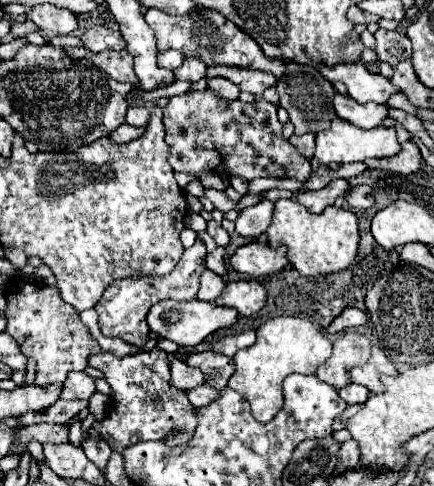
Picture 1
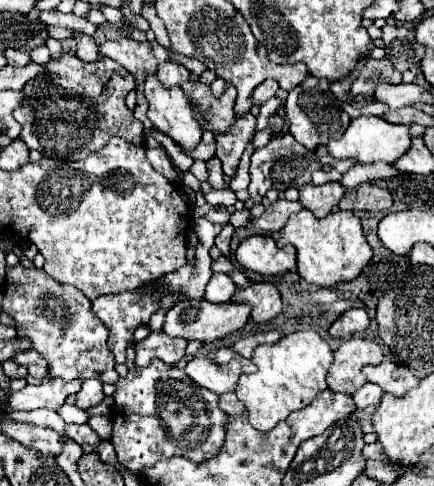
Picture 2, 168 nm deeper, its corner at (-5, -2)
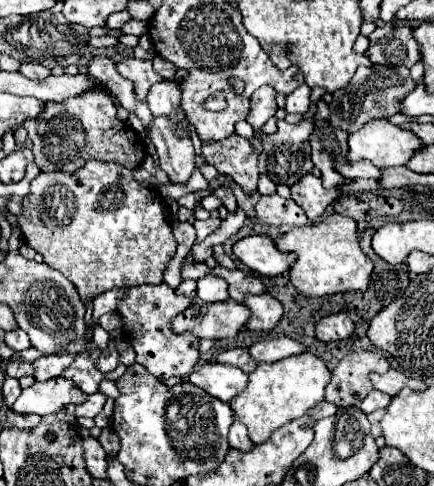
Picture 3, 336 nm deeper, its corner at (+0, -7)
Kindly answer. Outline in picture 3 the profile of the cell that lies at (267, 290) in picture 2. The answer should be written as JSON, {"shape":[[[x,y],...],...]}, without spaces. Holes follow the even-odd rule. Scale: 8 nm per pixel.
{"shape":[[[268,292],[264,294],[248,294],[244,300],[244,306],[250,308],[252,316],[246,322],[248,330],[270,330],[278,324],[278,320],[282,318],[282,304],[270,296]]]}

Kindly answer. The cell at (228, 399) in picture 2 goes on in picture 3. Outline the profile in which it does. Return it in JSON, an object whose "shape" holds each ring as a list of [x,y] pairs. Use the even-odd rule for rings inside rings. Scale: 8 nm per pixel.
{"shape":[[[234,418],[232,426],[230,426],[230,438],[228,440],[230,440],[232,448],[238,448],[238,450],[252,448],[252,442],[250,442],[250,438],[246,434],[246,426],[238,418]]]}

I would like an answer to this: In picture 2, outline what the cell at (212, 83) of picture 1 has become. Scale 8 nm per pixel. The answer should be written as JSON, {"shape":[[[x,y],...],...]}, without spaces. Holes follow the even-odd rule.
{"shape":[[[251,113],[237,117],[235,119],[235,127],[225,133],[225,135],[217,135],[217,157],[223,163],[223,173],[227,177],[235,177],[237,173],[237,165],[241,159],[241,153],[245,149],[245,145],[251,141],[255,133],[255,117]]]}

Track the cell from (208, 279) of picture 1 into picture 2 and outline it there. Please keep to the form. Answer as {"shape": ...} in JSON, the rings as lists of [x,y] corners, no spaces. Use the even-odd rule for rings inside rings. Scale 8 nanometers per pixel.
{"shape":[[[213,273],[207,283],[207,289],[205,289],[205,299],[211,303],[227,303],[227,301],[231,301],[231,295],[235,293],[235,289],[237,287],[229,275]]]}

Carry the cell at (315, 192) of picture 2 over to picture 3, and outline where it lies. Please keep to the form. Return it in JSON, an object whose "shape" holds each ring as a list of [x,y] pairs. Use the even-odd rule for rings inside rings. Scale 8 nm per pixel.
{"shape":[[[314,174],[302,176],[302,180],[298,180],[298,184],[294,184],[290,190],[294,202],[302,206],[302,210],[312,222],[316,222],[324,214],[324,210],[330,204],[334,204],[340,196],[336,188],[324,188],[322,180],[316,178]]]}

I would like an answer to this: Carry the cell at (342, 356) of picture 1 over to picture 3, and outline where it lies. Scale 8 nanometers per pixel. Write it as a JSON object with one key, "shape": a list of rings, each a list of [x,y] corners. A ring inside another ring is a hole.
{"shape":[[[348,352],[332,370],[332,380],[326,386],[326,400],[336,406],[358,404],[370,390],[374,390],[368,374],[384,374],[388,368],[390,364],[380,352]]]}

